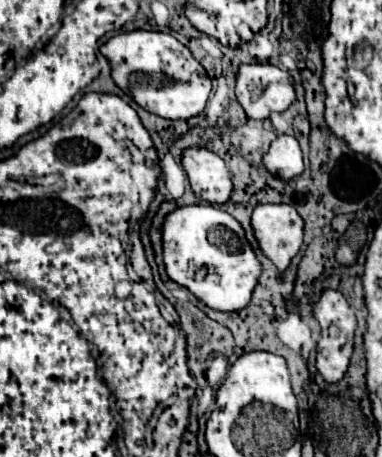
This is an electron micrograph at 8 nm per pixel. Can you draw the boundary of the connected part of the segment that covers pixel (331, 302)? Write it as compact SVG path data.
M324 289L318 301L312 305L312 315L320 323L320 341L318 341L318 355L316 355L316 369L328 383L336 383L344 377L350 357L352 357L352 339L356 329L356 317L346 299L340 291Z

